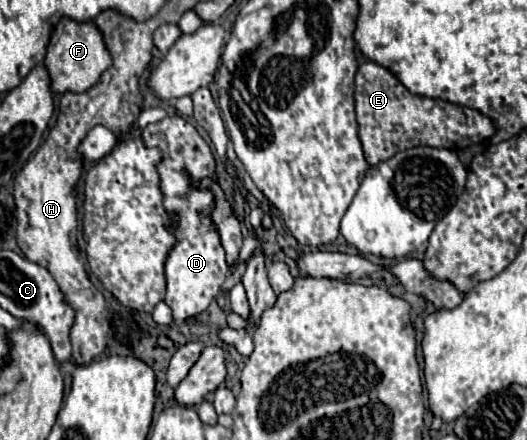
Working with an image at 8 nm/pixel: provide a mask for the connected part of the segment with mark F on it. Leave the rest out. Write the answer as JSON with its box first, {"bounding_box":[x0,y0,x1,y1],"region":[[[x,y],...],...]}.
{"bounding_box":[43,17,111,93],"region":[[[63,17],[51,33],[43,65],[49,71],[53,93],[83,93],[91,85],[95,85],[101,73],[111,65],[111,55],[103,43],[99,29],[93,23],[77,23],[69,17]]]}

